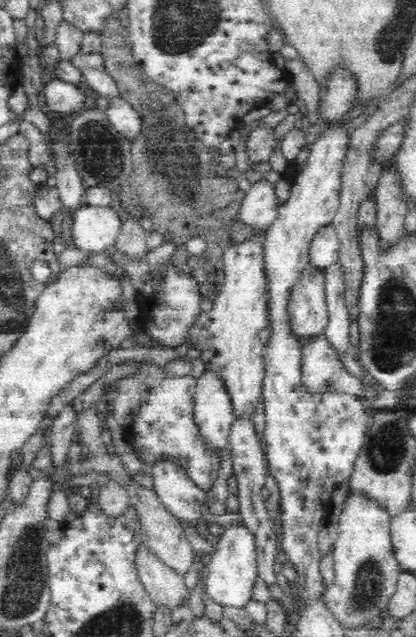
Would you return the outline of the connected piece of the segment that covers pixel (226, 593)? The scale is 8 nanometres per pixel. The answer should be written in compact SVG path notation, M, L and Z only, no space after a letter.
M233 525L217 531L213 540L215 551L209 561L204 579L204 592L213 603L217 603L221 608L246 609L252 601L252 587L254 577L257 575L253 536L244 525Z

